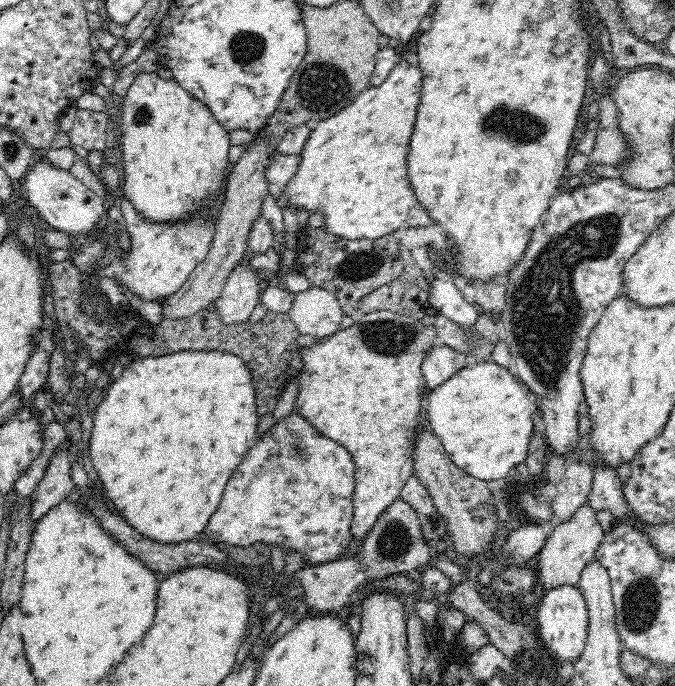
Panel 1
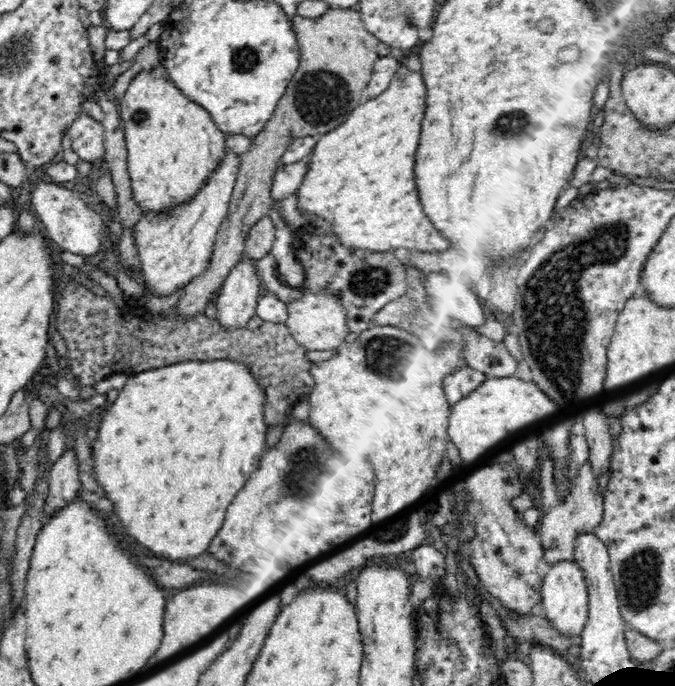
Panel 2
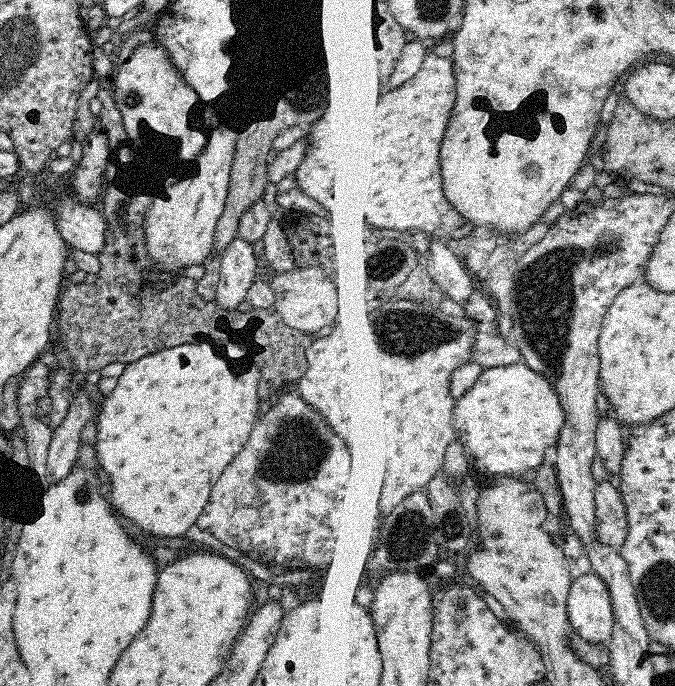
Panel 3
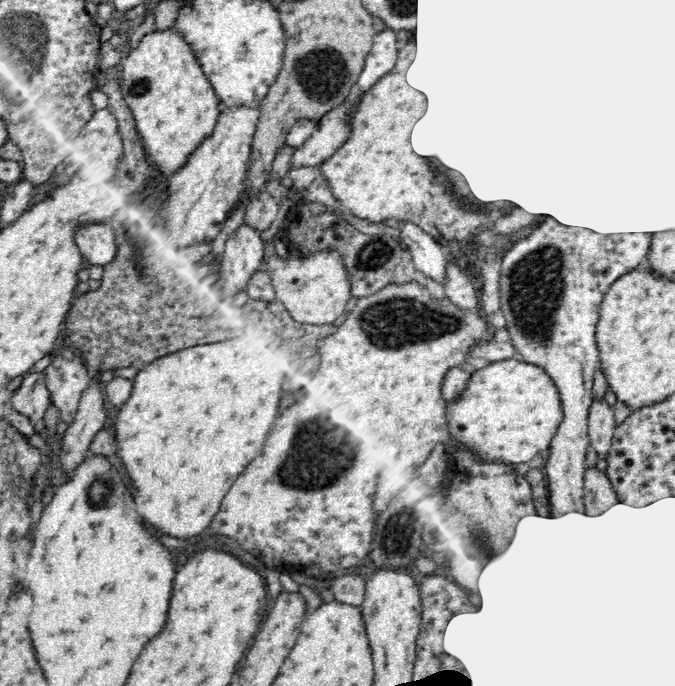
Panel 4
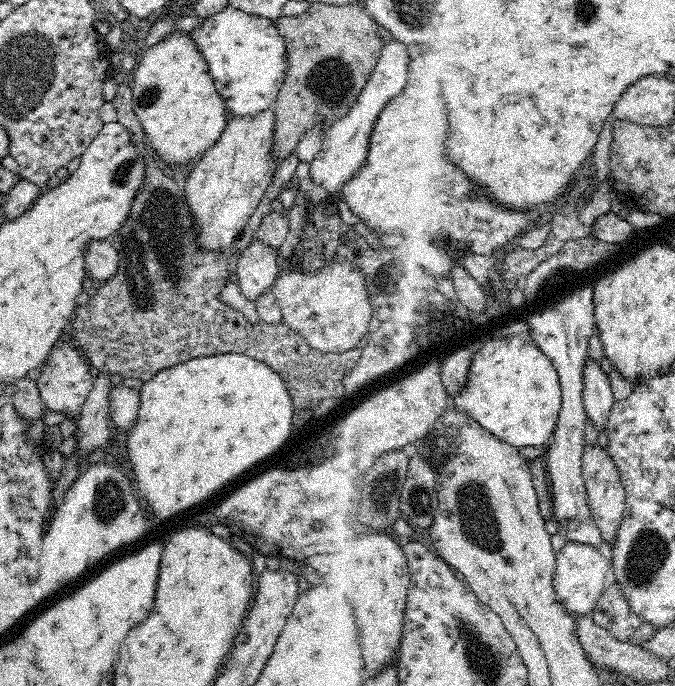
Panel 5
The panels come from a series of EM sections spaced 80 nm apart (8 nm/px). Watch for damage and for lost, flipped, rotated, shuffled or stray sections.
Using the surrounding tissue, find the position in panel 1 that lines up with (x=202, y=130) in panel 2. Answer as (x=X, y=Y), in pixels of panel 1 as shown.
(x=204, y=120)

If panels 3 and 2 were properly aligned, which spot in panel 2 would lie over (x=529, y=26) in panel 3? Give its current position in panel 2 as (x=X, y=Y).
(x=506, y=37)

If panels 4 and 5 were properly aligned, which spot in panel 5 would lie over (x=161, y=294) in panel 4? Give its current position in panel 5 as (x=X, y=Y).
(x=161, y=306)

